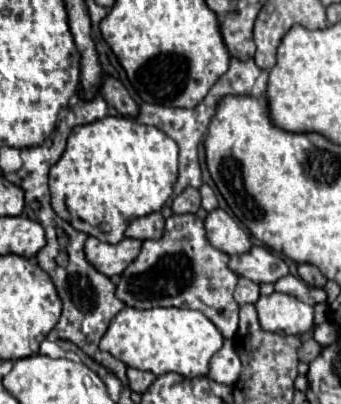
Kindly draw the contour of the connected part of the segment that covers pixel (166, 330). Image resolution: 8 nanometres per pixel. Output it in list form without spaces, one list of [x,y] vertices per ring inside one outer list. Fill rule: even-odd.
[[[124,308],[120,310],[106,334],[100,340],[100,350],[110,352],[126,366],[148,370],[156,376],[176,372],[184,378],[196,378],[208,374],[210,358],[222,348],[222,334],[218,328],[198,310],[190,308]]]

